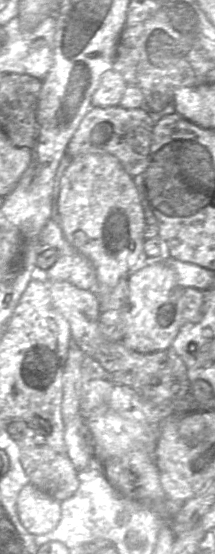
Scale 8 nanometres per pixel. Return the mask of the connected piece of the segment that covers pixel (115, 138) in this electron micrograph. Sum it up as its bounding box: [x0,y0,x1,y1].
[65,106,155,177]

